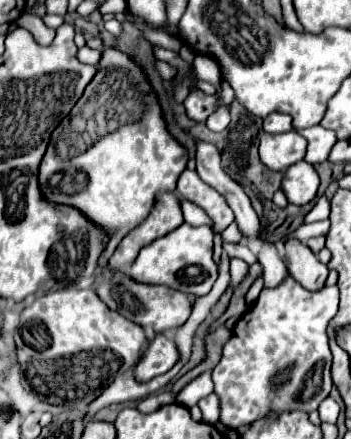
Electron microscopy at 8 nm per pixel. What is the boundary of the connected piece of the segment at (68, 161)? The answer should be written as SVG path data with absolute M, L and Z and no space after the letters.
M105 46L97 64L97 74L85 88L73 112L51 134L49 148L39 166L39 182L47 200L77 206L83 214L89 214L95 224L113 232L113 238L103 254L105 260L109 254L113 254L119 238L147 218L159 192L175 192L177 178L185 170L187 160L189 152L169 134L163 110L159 110L159 96L141 64L137 64L125 52Z

